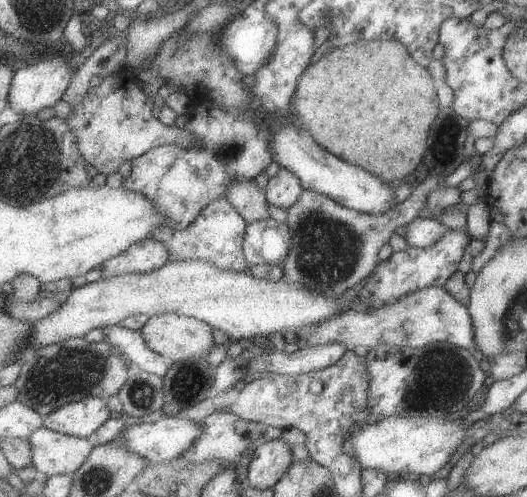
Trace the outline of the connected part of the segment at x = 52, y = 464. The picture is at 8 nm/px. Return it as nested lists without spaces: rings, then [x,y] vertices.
[[[47,426],[31,435],[31,445],[39,474],[48,477],[78,472],[96,448],[88,438],[67,435]]]

